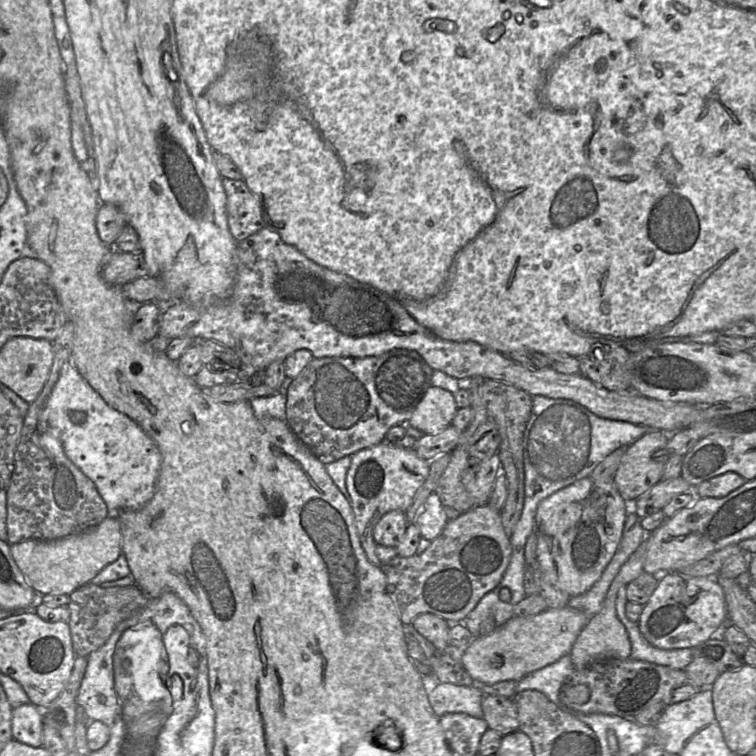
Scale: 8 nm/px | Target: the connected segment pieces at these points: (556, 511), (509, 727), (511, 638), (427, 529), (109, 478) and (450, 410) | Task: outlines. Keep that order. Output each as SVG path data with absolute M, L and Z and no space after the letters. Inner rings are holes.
M589 476L575 481L543 499L534 517L534 533L537 536L536 560L547 580L566 591L570 597L587 591L602 575L614 556L627 516L626 500L620 495L613 480L593 481Z
M485 695L482 700L483 718L490 729L505 736L519 730L516 705L511 698Z
M568 605L562 608L547 608L527 616L513 616L504 625L485 636L474 640L459 652L459 659L474 680L474 684L495 684L501 681L519 681L570 653L589 617L581 610Z
M434 492L425 501L415 519L415 525L418 527L421 537L433 541L441 534L448 521L449 513Z
M71 360L64 362L43 414L44 422L60 439L65 455L95 484L109 517L118 519L121 511L138 510L151 500L162 462L157 445L134 420L109 406L82 377Z
M431 386L417 404L407 424L424 435L435 435L451 425L457 410L453 393Z

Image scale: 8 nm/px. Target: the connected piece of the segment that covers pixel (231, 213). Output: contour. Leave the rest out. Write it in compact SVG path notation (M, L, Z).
M223 177L222 183L230 233L236 242L242 241L265 226L261 205L243 180Z

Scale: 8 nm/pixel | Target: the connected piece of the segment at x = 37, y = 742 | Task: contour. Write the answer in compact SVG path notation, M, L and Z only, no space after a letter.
M31 703L12 708L12 739L31 747L41 747L42 733L41 710Z

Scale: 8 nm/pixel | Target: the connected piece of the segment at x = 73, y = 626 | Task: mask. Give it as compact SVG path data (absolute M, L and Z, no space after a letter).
M87 583L69 594L67 621L75 656L87 657L101 647L116 626L145 606L149 597L135 584L102 587Z

